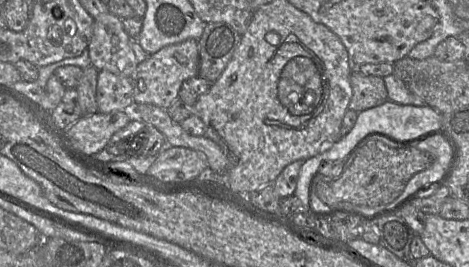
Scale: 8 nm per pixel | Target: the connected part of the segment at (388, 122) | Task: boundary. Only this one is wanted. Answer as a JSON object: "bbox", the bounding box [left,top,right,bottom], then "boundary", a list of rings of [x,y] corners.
{"bbox":[294,100,442,207],"boundary":[[[387,100],[380,106],[373,107],[362,112],[358,112],[357,120],[352,130],[341,137],[328,150],[311,157],[303,162],[301,166],[296,189],[294,195],[300,199],[305,207],[309,207],[310,203],[310,188],[313,178],[317,175],[319,168],[326,162],[333,162],[329,160],[344,159],[353,150],[355,150],[362,140],[367,136],[381,133],[388,135],[404,143],[413,140],[425,133],[437,131],[442,127],[442,114],[429,105],[414,106],[402,105],[393,101]]]}

